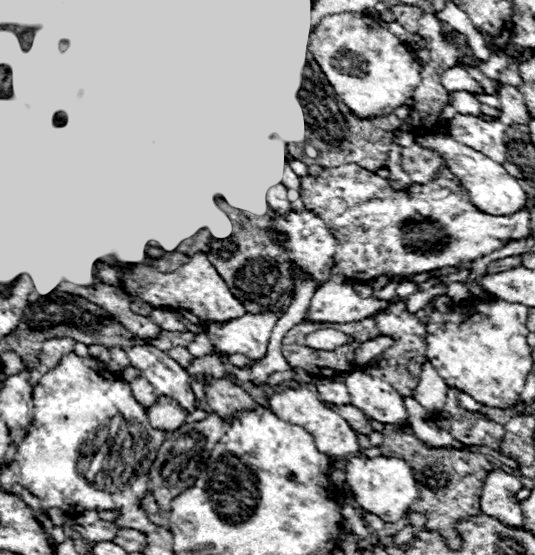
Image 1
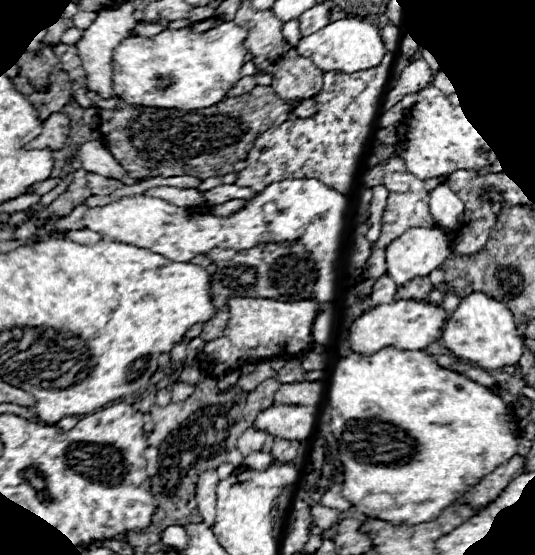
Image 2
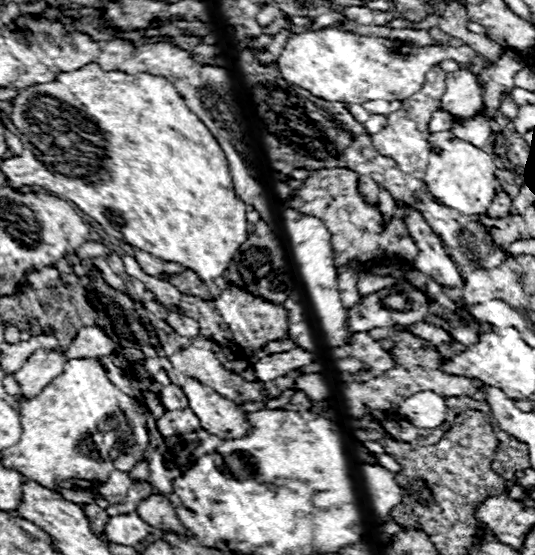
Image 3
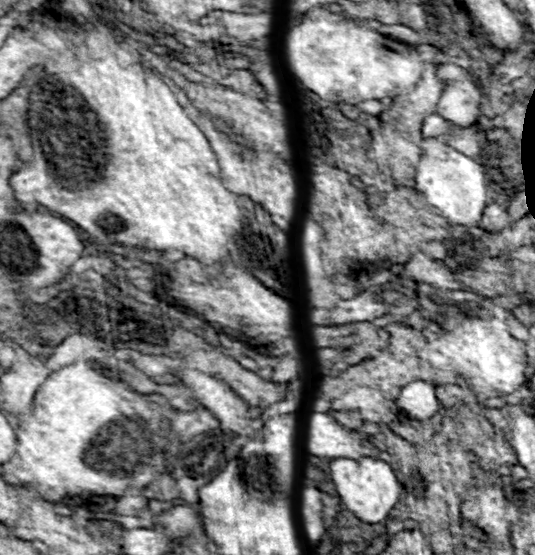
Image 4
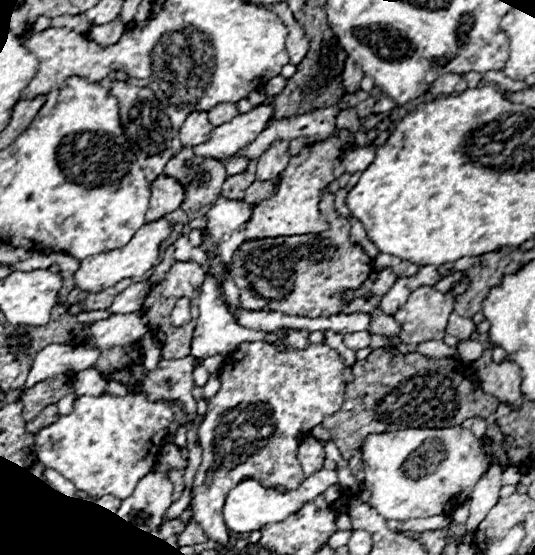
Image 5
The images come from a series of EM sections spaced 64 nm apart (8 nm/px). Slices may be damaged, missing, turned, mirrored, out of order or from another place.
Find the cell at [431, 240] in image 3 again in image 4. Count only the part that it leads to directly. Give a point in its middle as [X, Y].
[423, 269]

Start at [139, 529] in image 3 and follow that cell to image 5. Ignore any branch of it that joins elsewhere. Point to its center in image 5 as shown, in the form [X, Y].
[109, 5]

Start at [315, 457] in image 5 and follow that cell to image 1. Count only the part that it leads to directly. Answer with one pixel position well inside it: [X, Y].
[420, 163]

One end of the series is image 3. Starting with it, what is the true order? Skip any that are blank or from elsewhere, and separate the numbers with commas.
3, 4, 2, 1, 5

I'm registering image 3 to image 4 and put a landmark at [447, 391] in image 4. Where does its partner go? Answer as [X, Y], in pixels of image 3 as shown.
[458, 400]

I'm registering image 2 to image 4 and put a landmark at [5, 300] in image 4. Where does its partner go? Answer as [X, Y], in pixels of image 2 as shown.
[124, 498]

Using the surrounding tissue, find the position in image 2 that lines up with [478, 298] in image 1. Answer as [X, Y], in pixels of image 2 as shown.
[398, 112]

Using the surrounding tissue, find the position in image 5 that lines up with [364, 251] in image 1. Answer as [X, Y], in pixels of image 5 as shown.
[251, 379]

